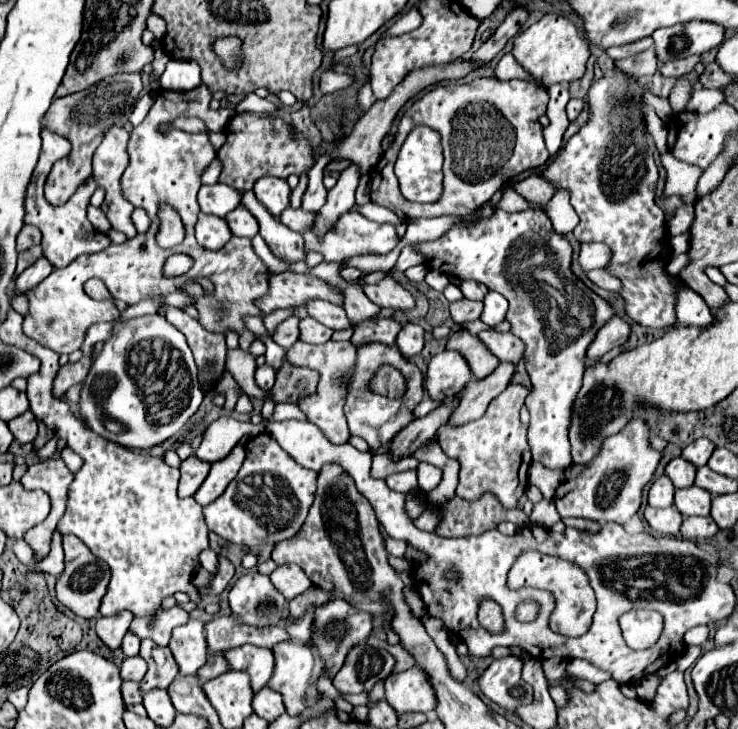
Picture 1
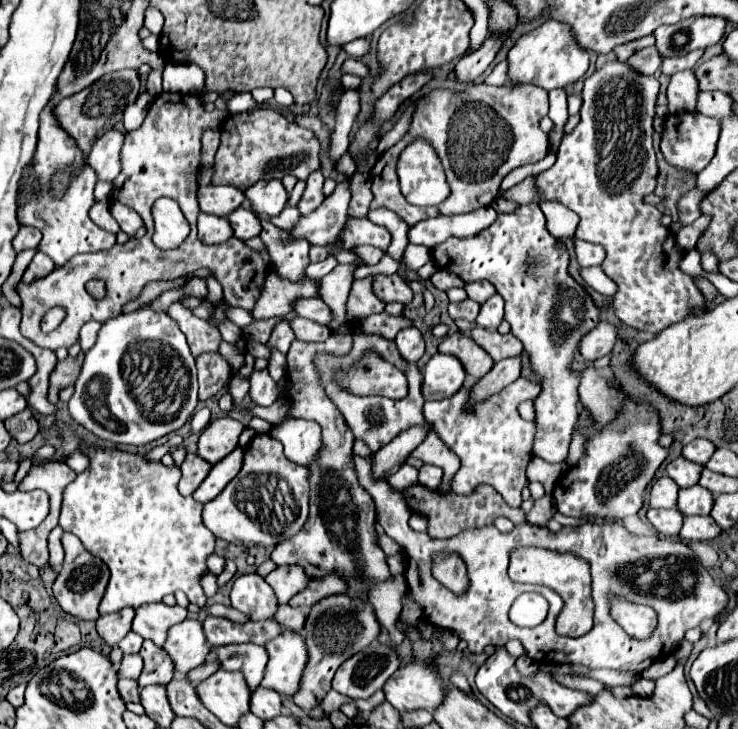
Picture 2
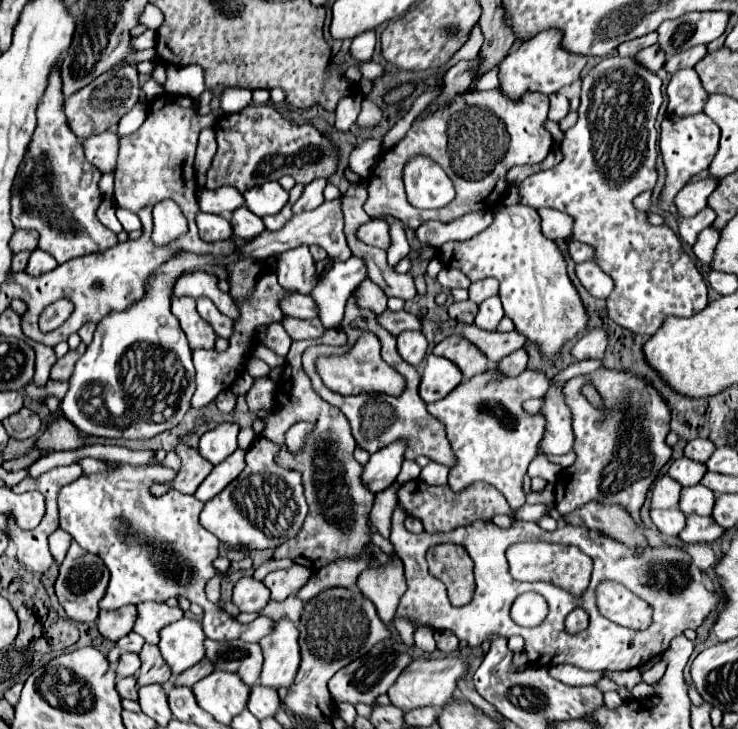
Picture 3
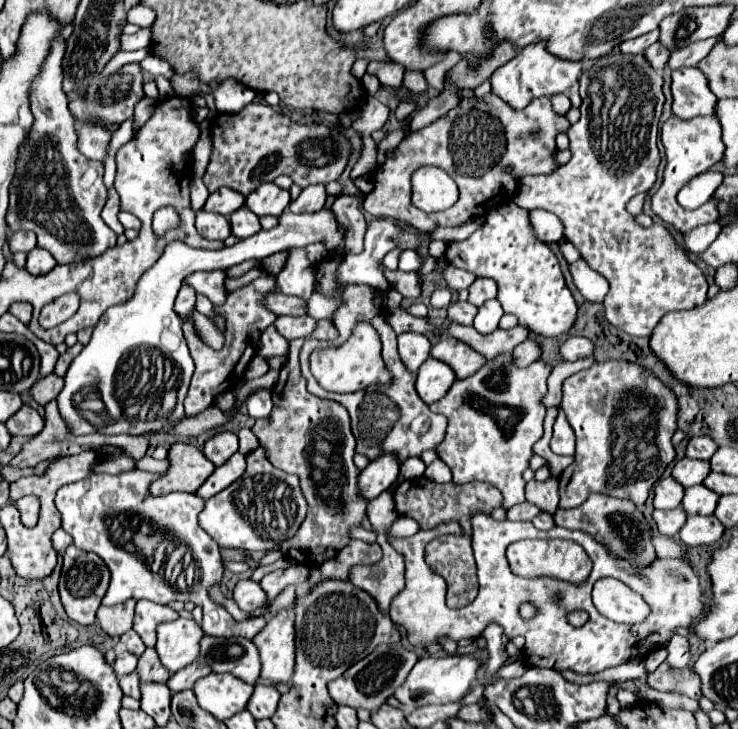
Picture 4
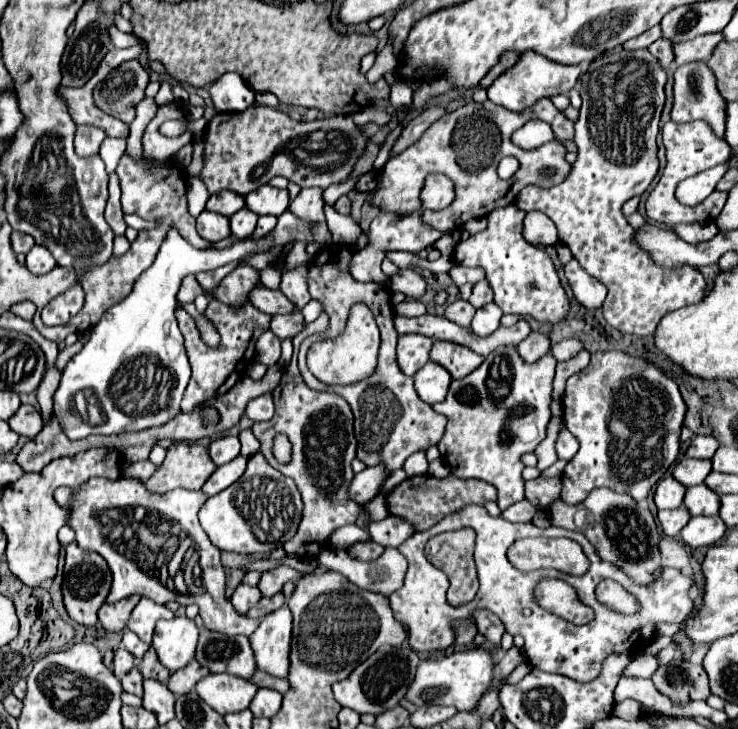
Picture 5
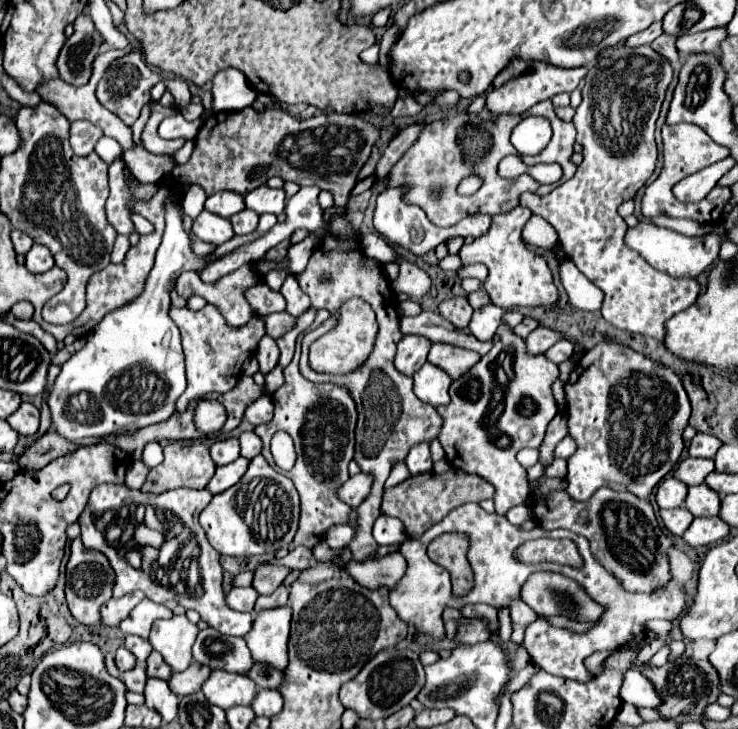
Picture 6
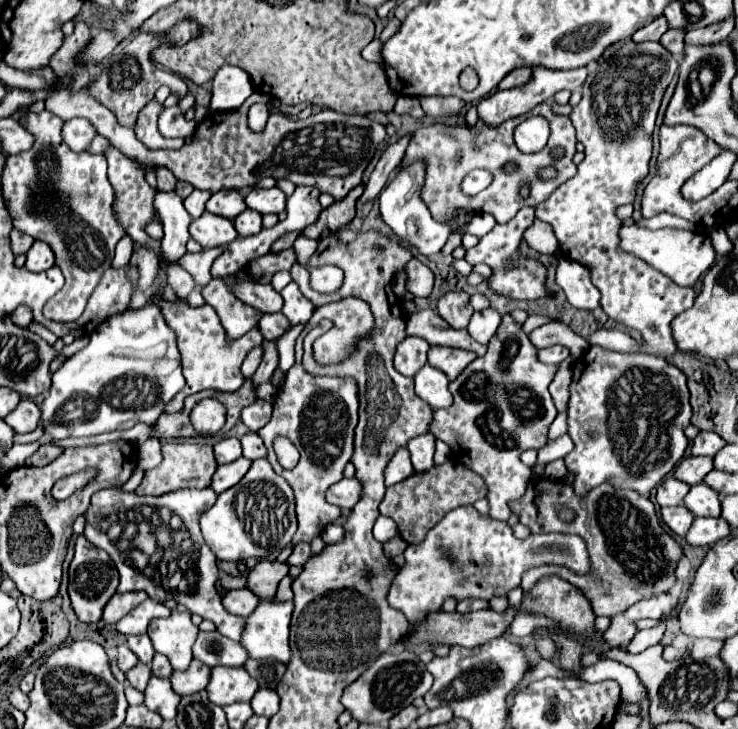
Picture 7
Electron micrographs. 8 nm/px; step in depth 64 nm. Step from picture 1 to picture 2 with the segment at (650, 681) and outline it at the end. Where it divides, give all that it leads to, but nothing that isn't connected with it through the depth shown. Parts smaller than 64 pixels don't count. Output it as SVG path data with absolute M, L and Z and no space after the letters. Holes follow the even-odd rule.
M640 678L640 680L632 686L632 694L634 694L634 696L646 698L646 696L652 696L652 692L654 692L654 682L652 682L652 680L646 680L646 678Z

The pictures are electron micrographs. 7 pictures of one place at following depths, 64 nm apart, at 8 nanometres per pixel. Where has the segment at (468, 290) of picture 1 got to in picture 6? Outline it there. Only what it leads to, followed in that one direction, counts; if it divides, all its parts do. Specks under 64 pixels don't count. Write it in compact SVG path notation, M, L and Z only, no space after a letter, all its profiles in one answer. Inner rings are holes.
M476 290L476 292L472 292L470 296L468 296L468 300L470 300L470 304L472 304L472 308L474 310L478 310L478 308L482 308L482 306L486 306L488 302L490 302L490 296L486 294L486 290Z

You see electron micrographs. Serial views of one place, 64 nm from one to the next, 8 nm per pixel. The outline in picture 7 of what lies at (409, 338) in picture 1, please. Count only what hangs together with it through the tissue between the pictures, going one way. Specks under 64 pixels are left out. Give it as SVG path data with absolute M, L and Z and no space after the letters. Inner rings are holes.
M414 336L404 338L398 344L398 348L396 348L394 368L402 376L414 376L426 364L426 352L428 352L428 348L430 346L422 338L414 338Z

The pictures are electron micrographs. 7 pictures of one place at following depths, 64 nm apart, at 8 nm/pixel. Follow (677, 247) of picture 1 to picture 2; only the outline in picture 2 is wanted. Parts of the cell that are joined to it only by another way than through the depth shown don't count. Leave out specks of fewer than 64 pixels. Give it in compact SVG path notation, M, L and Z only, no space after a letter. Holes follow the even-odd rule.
M700 216L700 220L692 222L690 226L680 228L680 248L682 250L694 250L696 248L696 240L700 238L700 232L704 232L704 228L710 224L710 216Z

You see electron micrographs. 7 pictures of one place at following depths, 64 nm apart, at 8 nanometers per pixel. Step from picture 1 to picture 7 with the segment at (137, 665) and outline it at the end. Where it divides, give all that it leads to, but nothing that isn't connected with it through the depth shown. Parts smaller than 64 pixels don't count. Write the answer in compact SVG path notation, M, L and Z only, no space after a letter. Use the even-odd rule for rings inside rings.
M120 646L118 648L118 668L122 672L128 672L136 662L138 662L138 658L136 658L134 652L130 652L128 646Z

